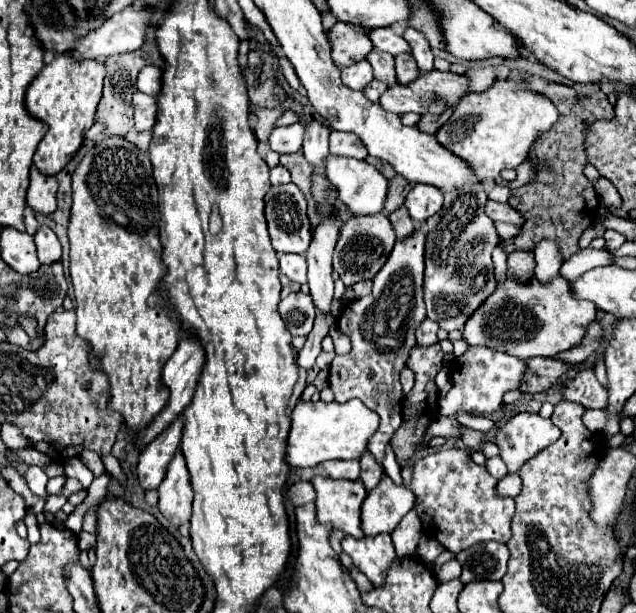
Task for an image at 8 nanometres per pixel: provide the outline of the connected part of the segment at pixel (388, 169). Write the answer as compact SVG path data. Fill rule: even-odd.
M367 157L367 161L371 165L375 165L383 173L383 177L387 179L387 183L389 183L387 201L385 201L385 207L383 207L383 213L389 215L389 213L397 211L403 205L403 201L405 201L405 197L407 197L407 193L411 191L413 185L407 179L401 179L401 175L393 173L393 167L389 163L385 163L381 159L373 159L373 157Z

